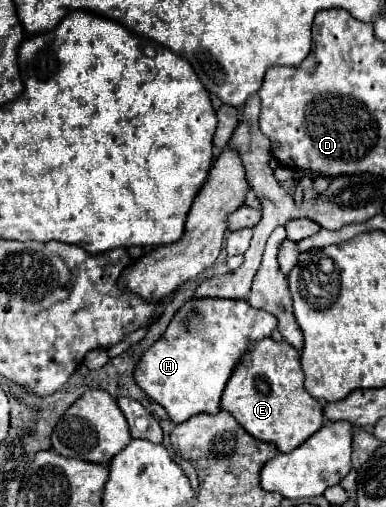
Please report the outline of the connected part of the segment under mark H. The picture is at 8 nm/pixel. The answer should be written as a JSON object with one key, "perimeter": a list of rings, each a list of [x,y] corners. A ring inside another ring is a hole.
{"perimeter":[[[191,298],[173,316],[165,334],[141,356],[135,380],[177,424],[195,414],[217,414],[223,388],[243,354],[253,342],[269,338],[275,328],[277,318],[273,314],[255,310],[245,300]]]}

